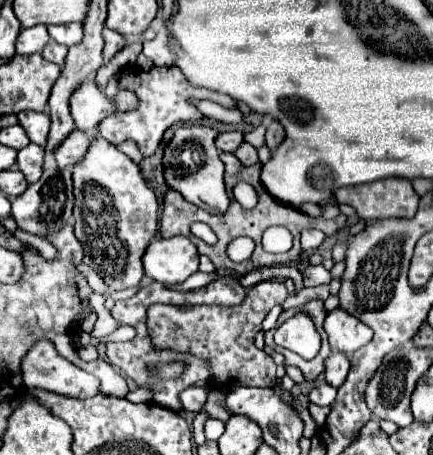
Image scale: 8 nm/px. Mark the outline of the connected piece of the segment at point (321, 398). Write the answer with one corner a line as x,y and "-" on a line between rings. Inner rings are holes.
322,383
320,387
316,387
312,393
310,393
310,403
316,403
316,405
330,405
334,401
334,395
336,395
336,389
328,383

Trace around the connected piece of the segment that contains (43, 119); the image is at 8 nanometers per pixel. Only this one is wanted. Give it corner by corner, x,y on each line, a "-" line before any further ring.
22,111
18,113
18,123
24,127
28,139
40,147
46,147
46,137
50,129
50,117
38,111

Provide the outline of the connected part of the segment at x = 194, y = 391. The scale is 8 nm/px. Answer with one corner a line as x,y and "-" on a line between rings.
188,387
180,393
180,403
186,411
194,411
198,413
202,409
202,405
206,403
206,395
208,395
208,389
202,389
202,387

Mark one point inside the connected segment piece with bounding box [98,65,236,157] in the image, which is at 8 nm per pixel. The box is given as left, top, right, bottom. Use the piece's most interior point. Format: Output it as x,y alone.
165,98

